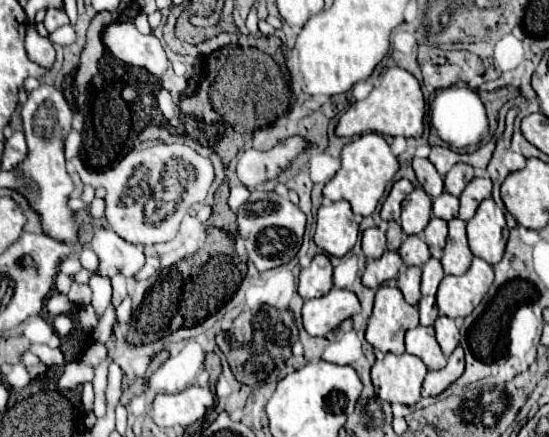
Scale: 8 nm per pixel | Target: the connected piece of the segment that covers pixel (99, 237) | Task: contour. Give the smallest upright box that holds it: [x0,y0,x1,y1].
[74,229,144,283]

